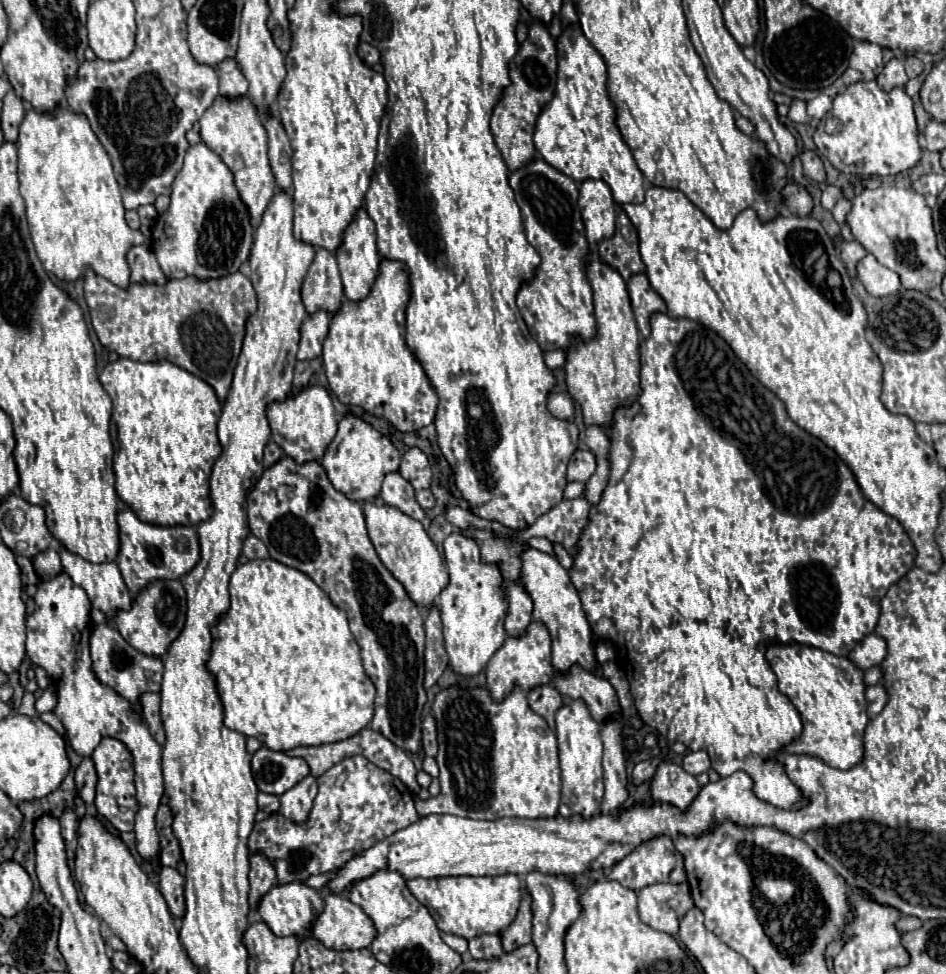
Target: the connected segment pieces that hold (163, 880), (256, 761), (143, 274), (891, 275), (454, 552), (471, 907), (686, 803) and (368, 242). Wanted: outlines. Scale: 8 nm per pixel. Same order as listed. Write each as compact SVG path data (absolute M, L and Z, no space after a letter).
M162 868L160 870L160 892L168 902L168 908L172 916L182 918L186 912L184 904L184 878L174 868Z
M262 746L252 756L252 774L260 792L282 796L310 774L304 758L290 758Z
M148 244L134 246L128 252L128 264L132 268L130 280L134 284L160 284L162 286L162 284L168 282L168 278L160 270L160 266L156 262L156 256L154 256L154 252Z
M872 254L858 262L858 278L870 296L890 296L900 290L898 274L882 266Z
M454 532L444 540L444 558L450 584L442 590L436 604L444 624L450 668L460 676L476 676L506 640L504 618L508 606L504 602L504 590L500 590L500 570L496 570L496 566L484 566L476 542L464 538L460 532Z
M516 874L502 876L448 876L448 878L414 878L408 880L410 892L428 908L438 928L460 938L476 938L482 934L502 934L516 918L522 902L522 886Z
M664 760L654 774L650 796L654 798L654 802L670 804L686 812L694 802L694 798L700 794L700 790L702 786L698 784L698 780L688 772L684 772L682 766Z
M364 208L358 210L354 222L346 228L344 242L336 250L336 260L338 260L338 268L340 268L340 276L342 276L346 300L360 302L360 300L368 298L370 288L372 288L374 280L380 274L380 256L376 252L376 230L374 230L374 222L368 218L368 214L366 214Z

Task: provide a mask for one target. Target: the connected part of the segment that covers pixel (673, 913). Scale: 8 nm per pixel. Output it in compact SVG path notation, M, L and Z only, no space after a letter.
M652 884L638 892L640 920L670 936L678 934L678 922L692 904L688 884Z

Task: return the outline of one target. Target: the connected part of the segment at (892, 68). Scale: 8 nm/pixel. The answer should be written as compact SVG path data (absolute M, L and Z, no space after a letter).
M892 58L884 66L884 70L878 74L878 86L886 92L896 88L896 86L904 86L906 82L908 82L908 76L904 72L904 62L898 60L898 58Z

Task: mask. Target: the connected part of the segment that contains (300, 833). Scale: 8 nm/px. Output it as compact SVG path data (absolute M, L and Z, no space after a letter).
M352 756L318 778L318 796L310 818L304 824L288 822L276 812L266 820L256 822L248 838L248 848L250 856L262 854L274 864L278 884L304 882L310 876L340 868L354 854L418 820L420 814L416 812L414 798L398 778L364 756Z

